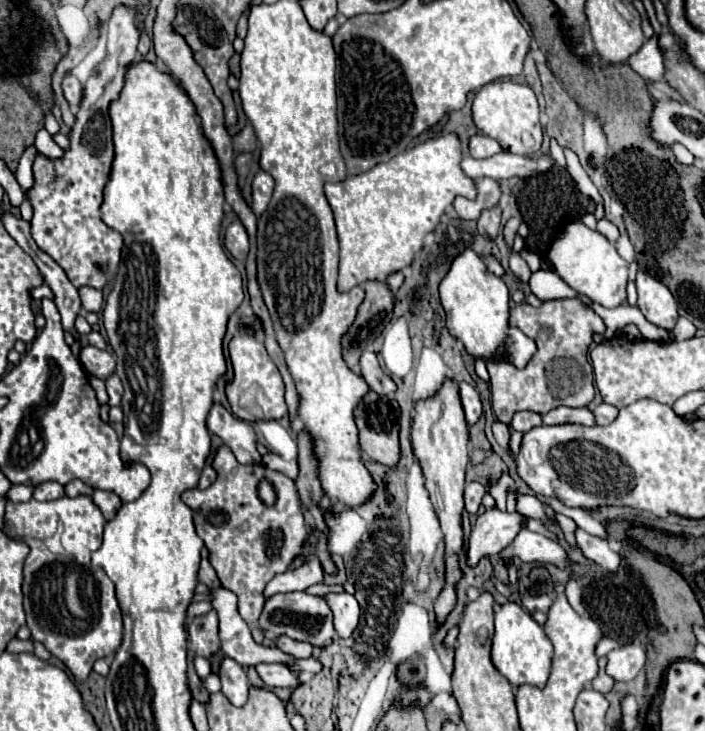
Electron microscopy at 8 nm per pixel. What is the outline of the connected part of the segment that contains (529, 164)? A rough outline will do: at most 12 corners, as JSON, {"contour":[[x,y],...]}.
{"contour":[[509,151],[493,159],[463,155],[461,169],[471,179],[529,177],[551,169],[539,159]]}

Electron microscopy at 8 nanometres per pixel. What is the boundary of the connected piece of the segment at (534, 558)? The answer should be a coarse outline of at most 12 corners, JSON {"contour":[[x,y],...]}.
{"contour":[[521,529],[501,559],[575,565],[567,551],[541,533]]}

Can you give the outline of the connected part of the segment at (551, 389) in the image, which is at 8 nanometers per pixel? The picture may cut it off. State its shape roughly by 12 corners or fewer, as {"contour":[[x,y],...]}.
{"contour":[[579,297],[513,307],[537,343],[487,363],[495,417],[587,407],[601,317]]}

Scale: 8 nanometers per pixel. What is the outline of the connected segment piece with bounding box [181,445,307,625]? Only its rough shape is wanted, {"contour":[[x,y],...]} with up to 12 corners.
{"contour":[[215,451],[185,491],[221,587],[257,625],[305,551],[293,479]]}

